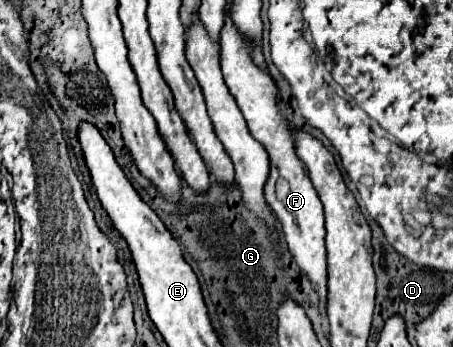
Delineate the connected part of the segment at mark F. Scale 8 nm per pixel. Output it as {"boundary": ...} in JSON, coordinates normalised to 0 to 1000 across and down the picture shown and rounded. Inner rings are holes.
{"boundary":[[[499,46],[499,69],[490,86],[490,213],[494,236],[508,259],[508,271],[521,282],[552,386],[578,409],[578,421],[596,444],[596,507],[583,542],[587,582],[609,617],[627,692],[636,703],[636,720],[649,744],[649,755],[671,778],[675,801],[698,824],[698,847],[711,876],[711,899],[720,899],[720,853],[724,853],[724,772],[720,772],[720,709],[715,709],[715,611],[711,611],[711,582],[680,513],[680,484],[675,473],[653,450],[645,386],[640,386],[640,357],[627,340],[627,329],[614,311],[614,277],[609,254],[600,242],[600,225],[592,225],[587,207],[565,202],[556,167],[552,167],[552,121],[517,81],[512,58]]]}

